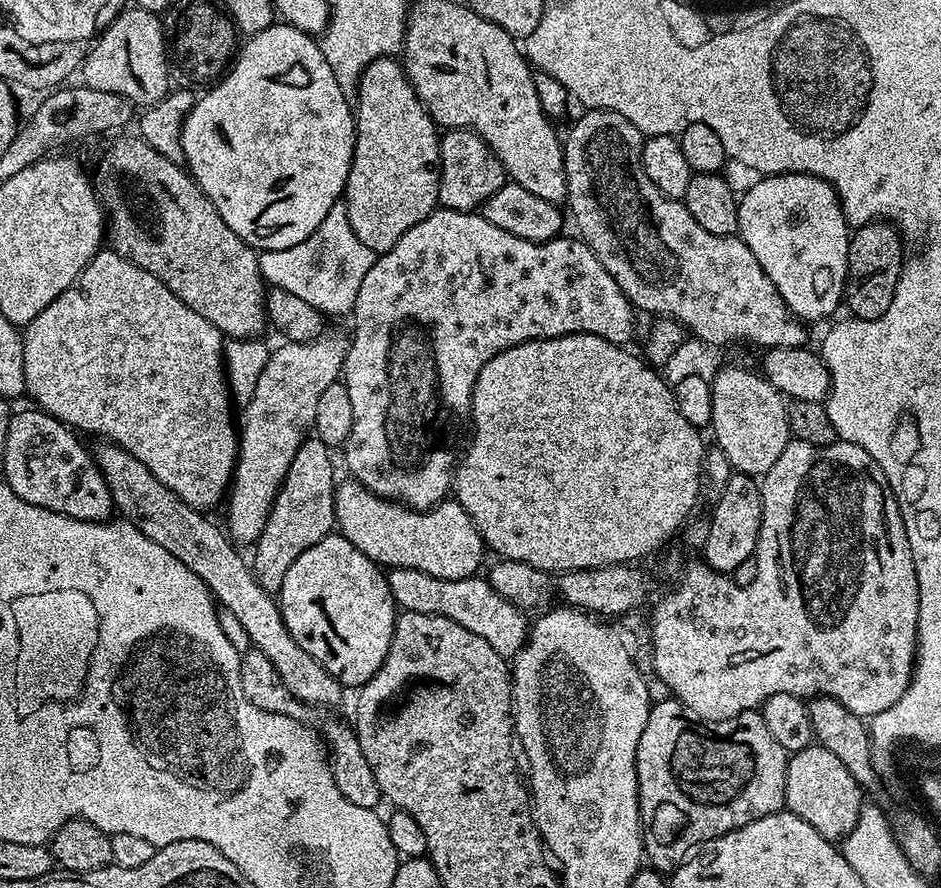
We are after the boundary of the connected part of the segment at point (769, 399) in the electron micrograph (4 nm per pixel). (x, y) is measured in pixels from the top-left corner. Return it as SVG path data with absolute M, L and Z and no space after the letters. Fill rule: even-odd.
M724 366L710 381L712 385L712 423L710 432L716 435L715 447L720 448L722 454L729 460L729 466L739 475L762 478L774 466L774 462L786 450L788 441L793 439L792 431L788 425L788 405L783 392L780 392L765 380L759 371L750 372L746 368L729 368Z

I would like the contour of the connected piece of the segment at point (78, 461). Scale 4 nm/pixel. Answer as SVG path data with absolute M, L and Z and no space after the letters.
M28 406L25 412L13 411L8 418L8 429L6 430L6 446L2 450L4 456L3 483L18 494L26 502L34 506L42 506L46 510L54 510L63 516L76 518L78 520L94 520L104 522L113 515L114 505L112 495L106 486L106 478L96 465L96 457L91 451L84 449L85 441L68 425L60 420L55 420L50 414Z

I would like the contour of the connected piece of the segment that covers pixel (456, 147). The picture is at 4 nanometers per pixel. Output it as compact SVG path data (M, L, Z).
M466 128L445 131L440 137L439 207L455 212L476 212L506 182L502 162L477 132Z

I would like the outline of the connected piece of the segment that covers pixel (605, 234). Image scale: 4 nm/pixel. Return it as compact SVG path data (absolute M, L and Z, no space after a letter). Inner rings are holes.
M588 110L583 114L562 140L568 183L566 204L572 207L579 239L606 266L610 278L618 282L633 309L641 313L657 312L657 317L677 320L695 339L715 346L745 340L757 344L760 350L805 347L809 343L804 329L807 327L786 306L774 282L766 278L762 266L758 266L758 258L750 254L750 246L739 235L710 234L710 230L694 222L694 214L686 210L683 200L672 200L646 178L642 166L642 133L622 118L622 114L607 110Z

